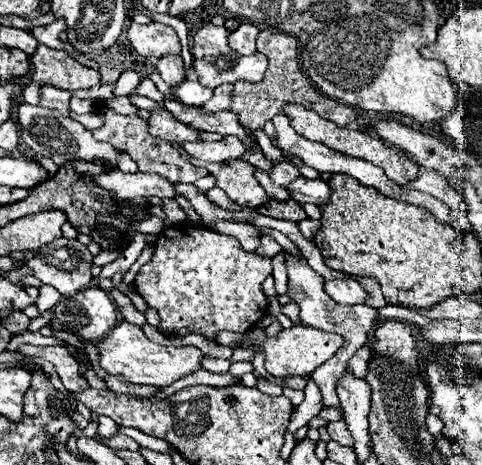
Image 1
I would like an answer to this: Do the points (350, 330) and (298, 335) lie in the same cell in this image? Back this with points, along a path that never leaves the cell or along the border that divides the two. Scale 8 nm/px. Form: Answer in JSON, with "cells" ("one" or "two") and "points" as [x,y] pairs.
{"cells":"two","points":[[301,323],[343,337],[341,348],[335,352],[332,358],[321,364],[310,376]]}

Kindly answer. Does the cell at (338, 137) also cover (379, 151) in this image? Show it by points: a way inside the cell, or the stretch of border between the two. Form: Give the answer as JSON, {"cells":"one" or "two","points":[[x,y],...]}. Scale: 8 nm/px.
{"cells":"one","points":[[362,139]]}

